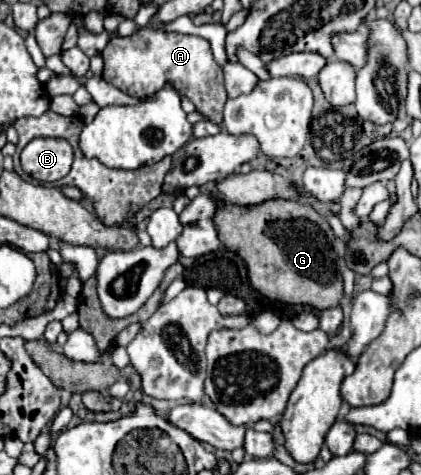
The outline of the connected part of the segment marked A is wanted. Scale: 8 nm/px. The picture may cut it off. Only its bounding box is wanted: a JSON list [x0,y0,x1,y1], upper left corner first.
[102,27,228,123]

